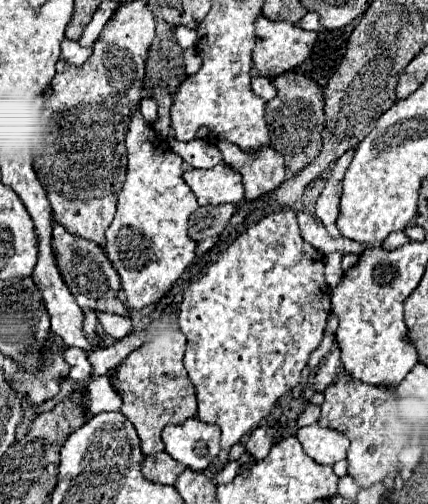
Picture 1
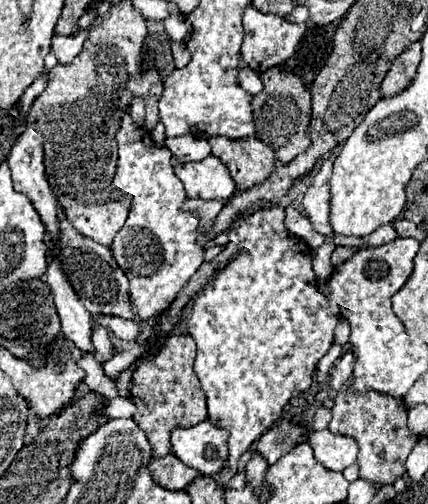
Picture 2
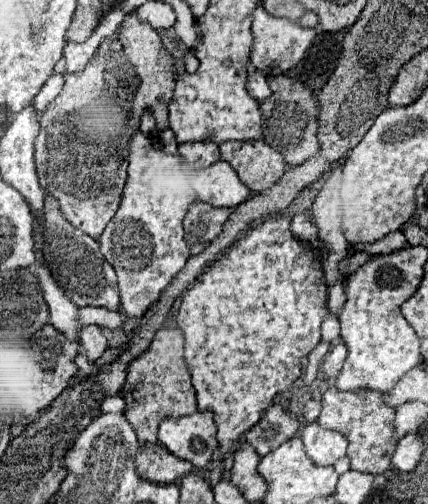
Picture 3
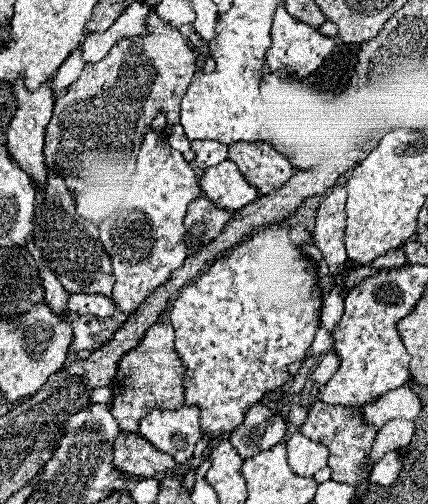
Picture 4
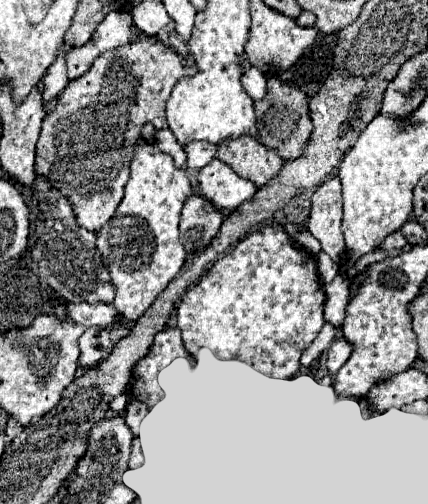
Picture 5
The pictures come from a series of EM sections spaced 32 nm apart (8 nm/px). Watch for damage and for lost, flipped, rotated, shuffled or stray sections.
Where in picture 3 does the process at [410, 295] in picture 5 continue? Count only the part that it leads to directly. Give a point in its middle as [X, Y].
[382, 347]

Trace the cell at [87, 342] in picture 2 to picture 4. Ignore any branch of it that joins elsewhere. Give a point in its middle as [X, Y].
[56, 296]

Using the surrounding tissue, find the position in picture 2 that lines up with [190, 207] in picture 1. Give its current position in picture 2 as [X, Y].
[179, 201]

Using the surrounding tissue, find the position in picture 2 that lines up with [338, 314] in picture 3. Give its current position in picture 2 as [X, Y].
[349, 320]

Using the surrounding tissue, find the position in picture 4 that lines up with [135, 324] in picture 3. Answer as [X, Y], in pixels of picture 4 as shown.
[129, 316]

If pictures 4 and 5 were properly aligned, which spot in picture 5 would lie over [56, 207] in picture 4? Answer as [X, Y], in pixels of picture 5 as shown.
[53, 222]

